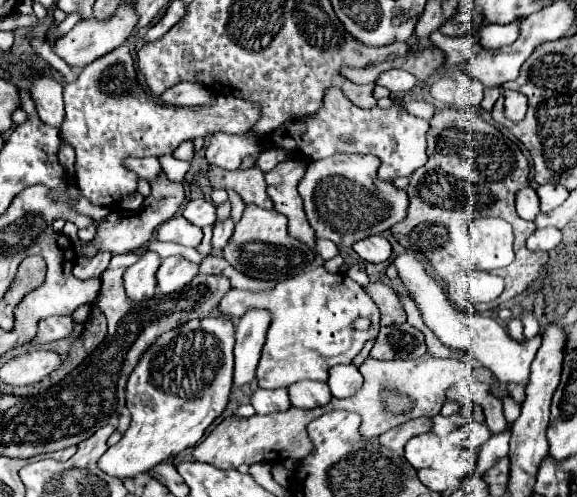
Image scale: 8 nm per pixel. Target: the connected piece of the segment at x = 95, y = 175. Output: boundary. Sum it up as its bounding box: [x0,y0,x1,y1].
[61,45,261,207]

